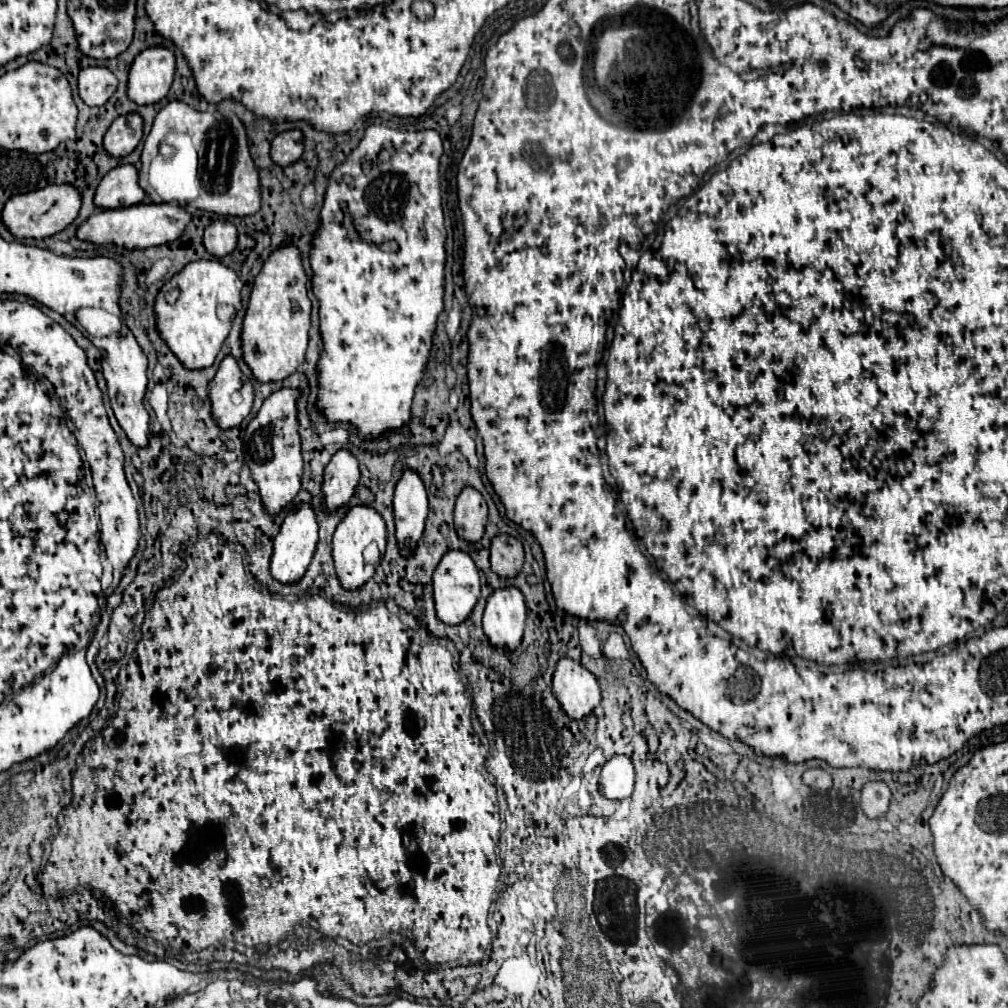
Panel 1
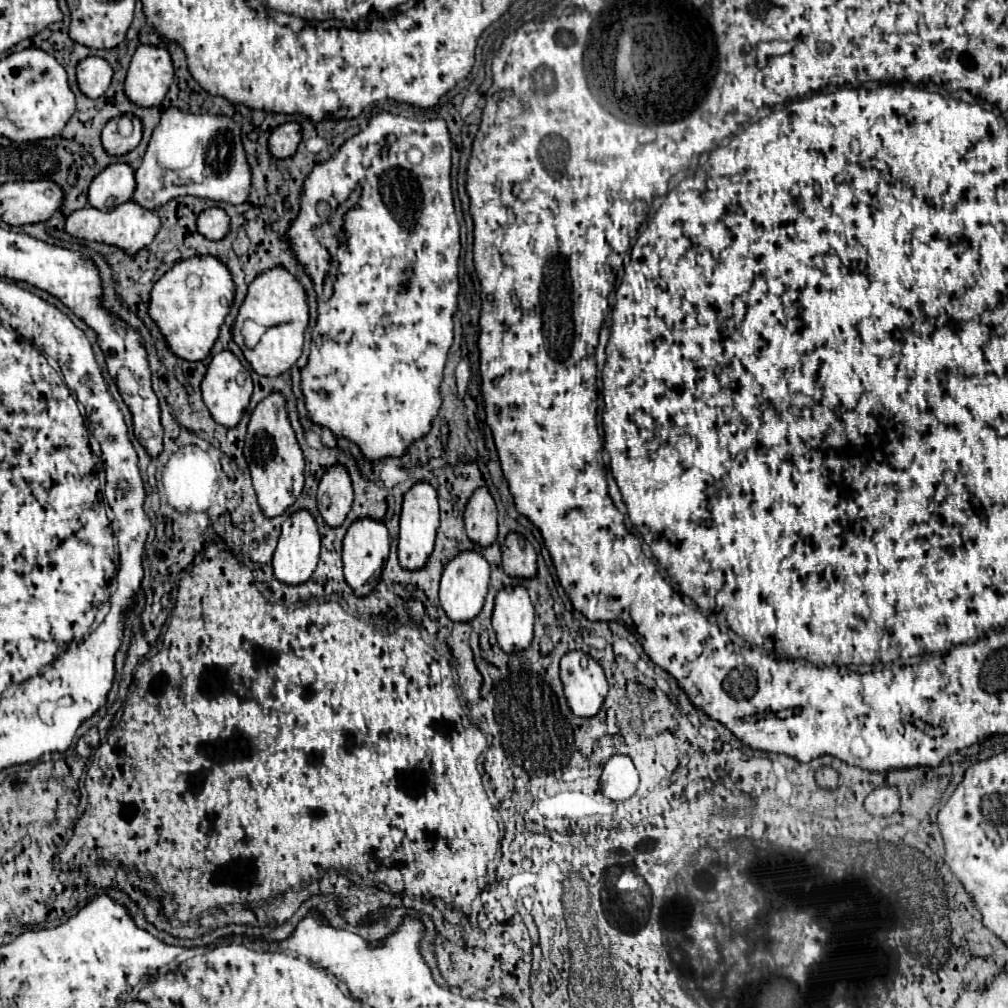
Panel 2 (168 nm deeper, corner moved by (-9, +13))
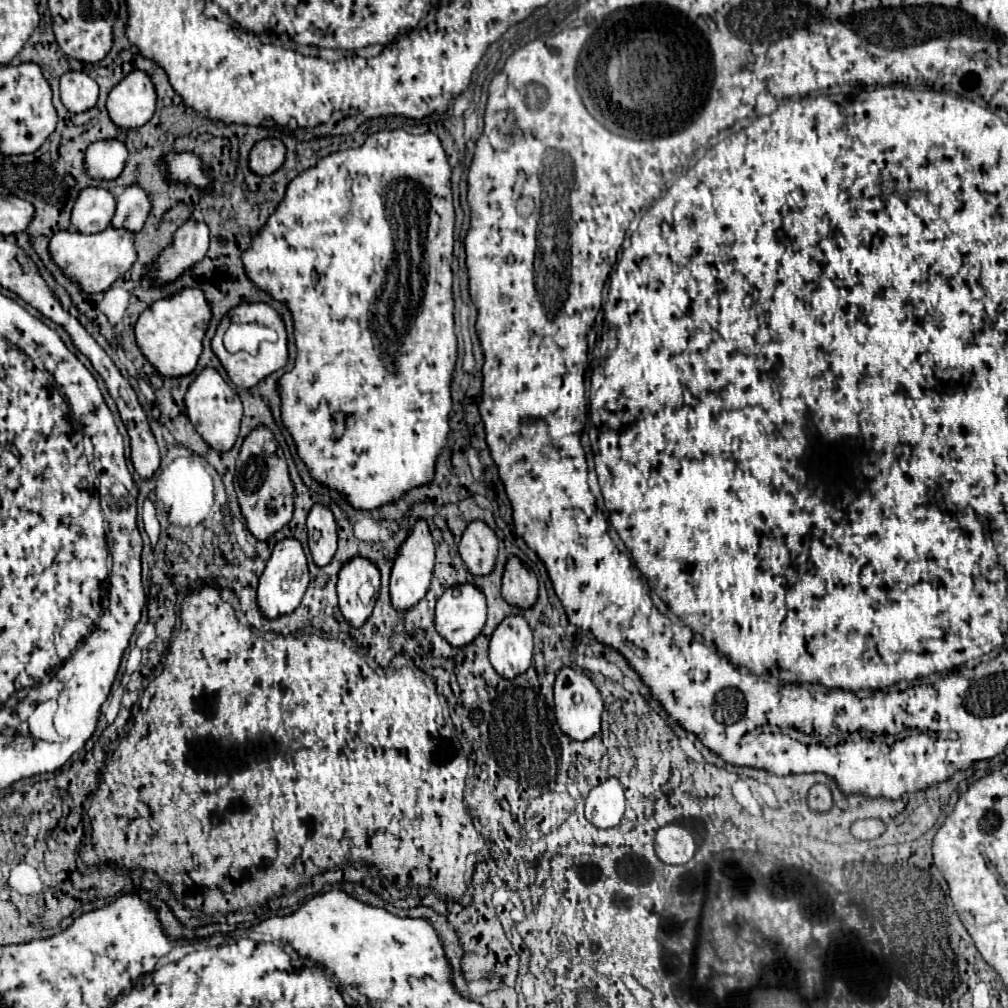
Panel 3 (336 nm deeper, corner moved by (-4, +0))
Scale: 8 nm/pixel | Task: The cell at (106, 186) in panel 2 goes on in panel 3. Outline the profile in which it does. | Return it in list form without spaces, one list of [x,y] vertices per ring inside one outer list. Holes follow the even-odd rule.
[[[84,188],[72,208],[72,226],[82,234],[96,234],[110,226],[116,210],[114,196],[104,188]]]

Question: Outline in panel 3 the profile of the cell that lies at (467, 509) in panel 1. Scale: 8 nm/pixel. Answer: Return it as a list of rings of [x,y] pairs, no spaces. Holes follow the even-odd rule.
[[[470,522],[458,548],[470,574],[486,576],[494,570],[498,558],[498,538],[484,522]]]

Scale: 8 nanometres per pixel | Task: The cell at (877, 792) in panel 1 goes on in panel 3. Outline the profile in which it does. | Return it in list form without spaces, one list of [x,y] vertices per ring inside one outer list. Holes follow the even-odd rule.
[[[866,818],[866,820],[856,820],[850,826],[850,834],[858,840],[874,840],[878,838],[882,832],[886,830],[882,820],[874,820],[874,818]]]

